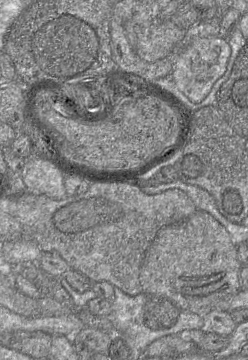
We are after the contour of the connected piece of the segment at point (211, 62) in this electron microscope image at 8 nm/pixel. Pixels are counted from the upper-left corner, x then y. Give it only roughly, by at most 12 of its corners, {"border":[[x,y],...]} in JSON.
{"border":[[201,37],[181,49],[174,85],[200,102],[225,73],[231,47]]}

